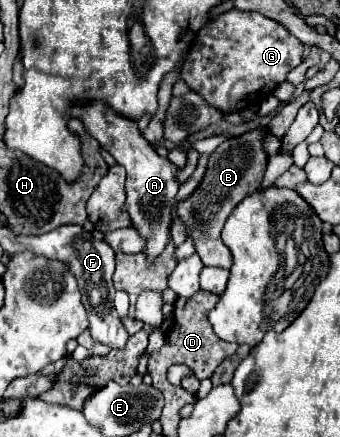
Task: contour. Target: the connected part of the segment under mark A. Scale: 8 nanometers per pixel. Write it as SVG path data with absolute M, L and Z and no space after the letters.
M88 104L86 108L74 108L72 116L80 118L86 126L86 130L102 144L106 152L110 152L118 164L122 164L128 172L126 178L126 210L130 214L132 226L136 226L138 234L146 238L144 254L148 264L154 264L156 258L162 254L162 250L168 246L172 240L170 236L170 226L172 226L172 206L178 194L178 172L174 164L160 156L154 146L140 136L136 122L130 122L116 112L112 112L106 104Z

